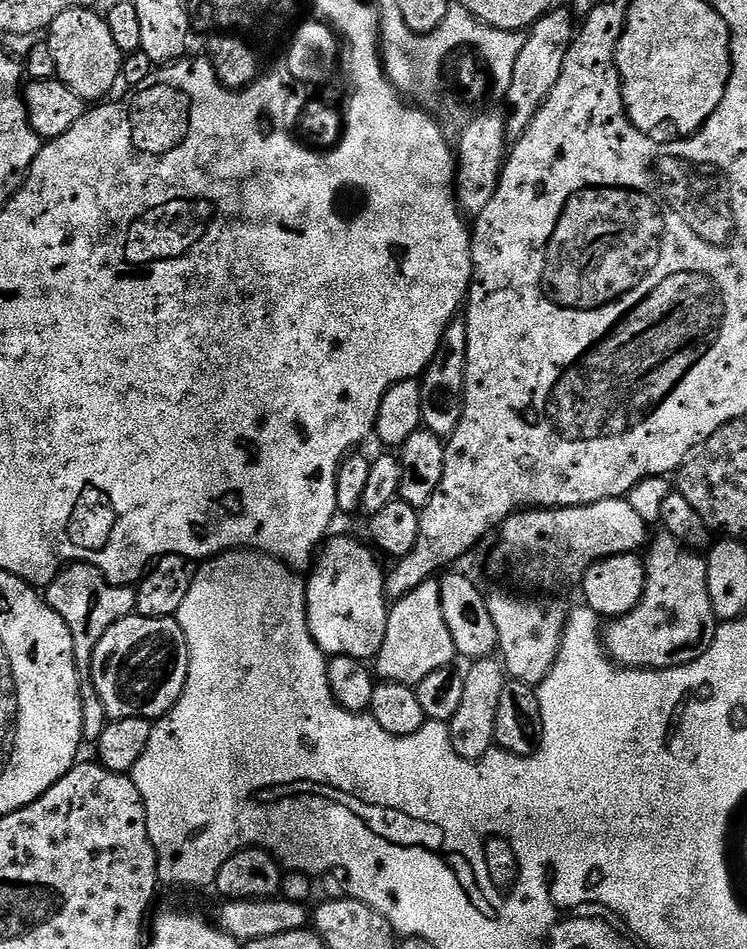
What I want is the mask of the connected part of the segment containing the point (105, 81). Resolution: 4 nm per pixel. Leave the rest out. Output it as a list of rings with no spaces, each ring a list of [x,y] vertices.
[[[91,8],[66,10],[48,28],[46,43],[54,58],[55,79],[61,80],[85,102],[100,102],[120,80],[122,54],[110,34],[107,19]]]

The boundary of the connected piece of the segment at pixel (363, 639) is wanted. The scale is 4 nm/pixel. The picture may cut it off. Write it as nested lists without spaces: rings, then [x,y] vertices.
[[[335,536],[321,547],[306,576],[304,593],[310,634],[325,657],[349,656],[372,662],[382,650],[382,642],[386,642],[390,607],[384,595],[386,572],[380,569],[377,553],[367,543]]]

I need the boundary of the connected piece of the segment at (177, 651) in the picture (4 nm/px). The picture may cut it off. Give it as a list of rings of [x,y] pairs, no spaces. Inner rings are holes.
[[[133,614],[114,622],[94,650],[92,677],[109,720],[159,720],[178,702],[188,677],[188,643],[182,626],[171,616],[146,618]]]

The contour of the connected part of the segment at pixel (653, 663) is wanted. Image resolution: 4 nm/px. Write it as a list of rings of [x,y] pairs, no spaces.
[[[667,534],[652,540],[647,550],[648,556],[643,557],[646,582],[642,602],[603,629],[604,650],[625,668],[677,668],[702,658],[718,630],[706,582],[708,562]]]

